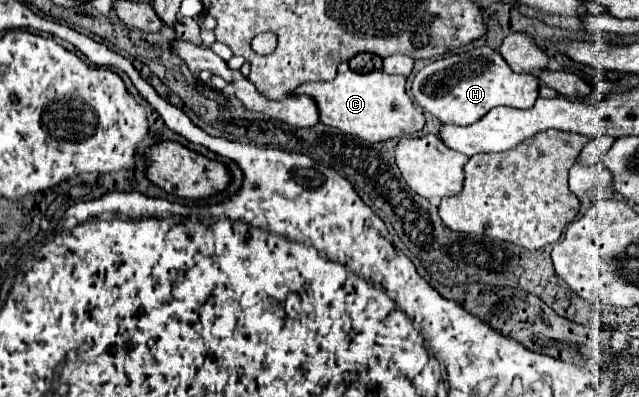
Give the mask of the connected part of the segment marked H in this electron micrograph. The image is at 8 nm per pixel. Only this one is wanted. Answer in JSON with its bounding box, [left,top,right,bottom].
[412,46,540,126]

